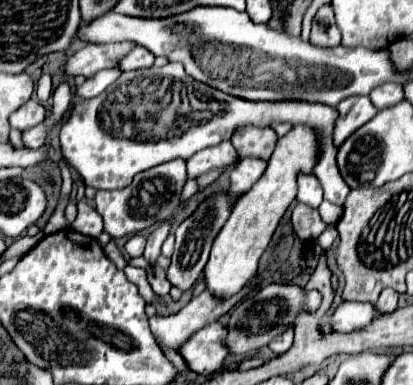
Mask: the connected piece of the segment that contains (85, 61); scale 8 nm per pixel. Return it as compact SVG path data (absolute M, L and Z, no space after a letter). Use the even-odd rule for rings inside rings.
M106 43L106 45L84 45L66 61L68 75L84 75L94 77L98 71L106 67L116 67L126 53L134 49L134 43Z

